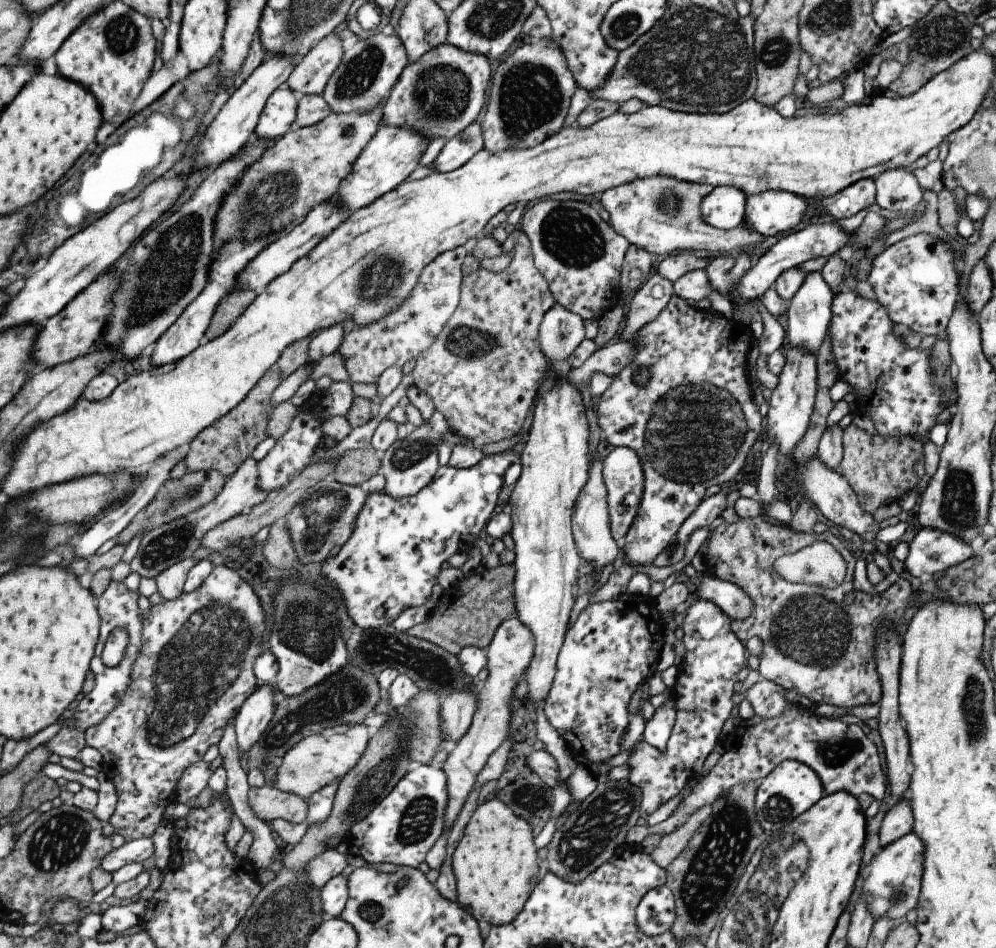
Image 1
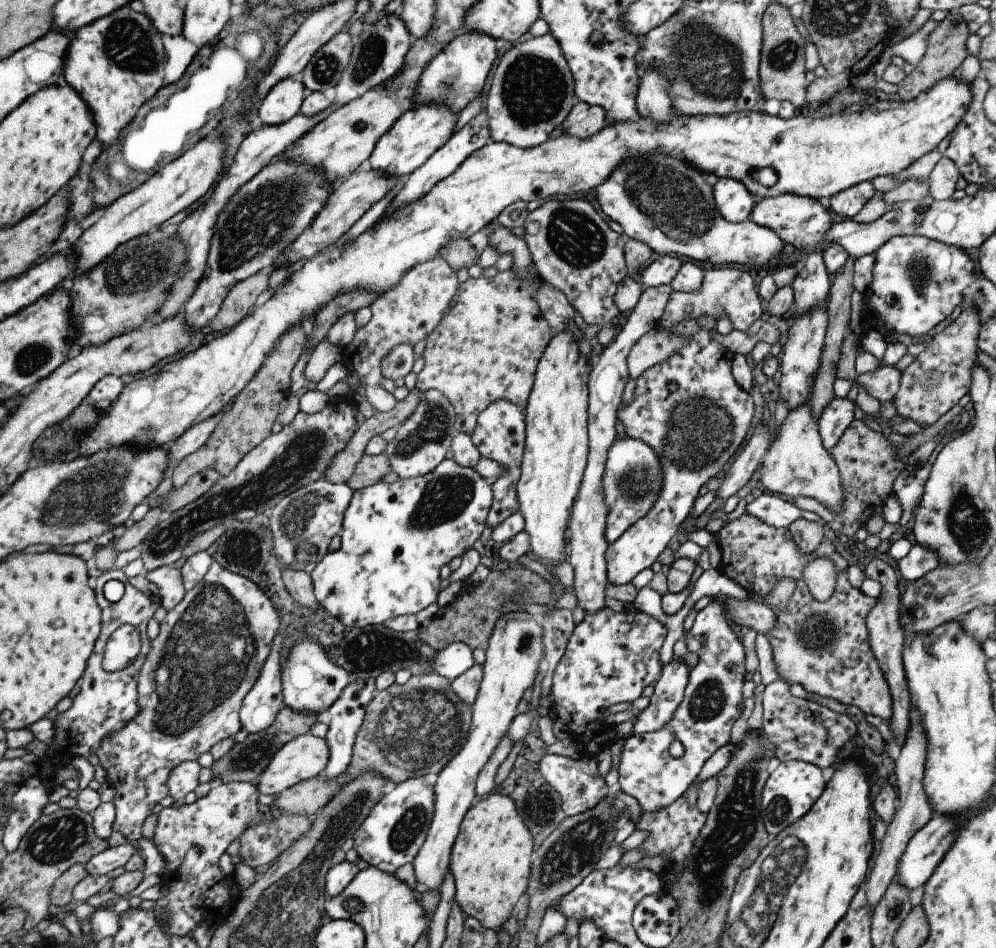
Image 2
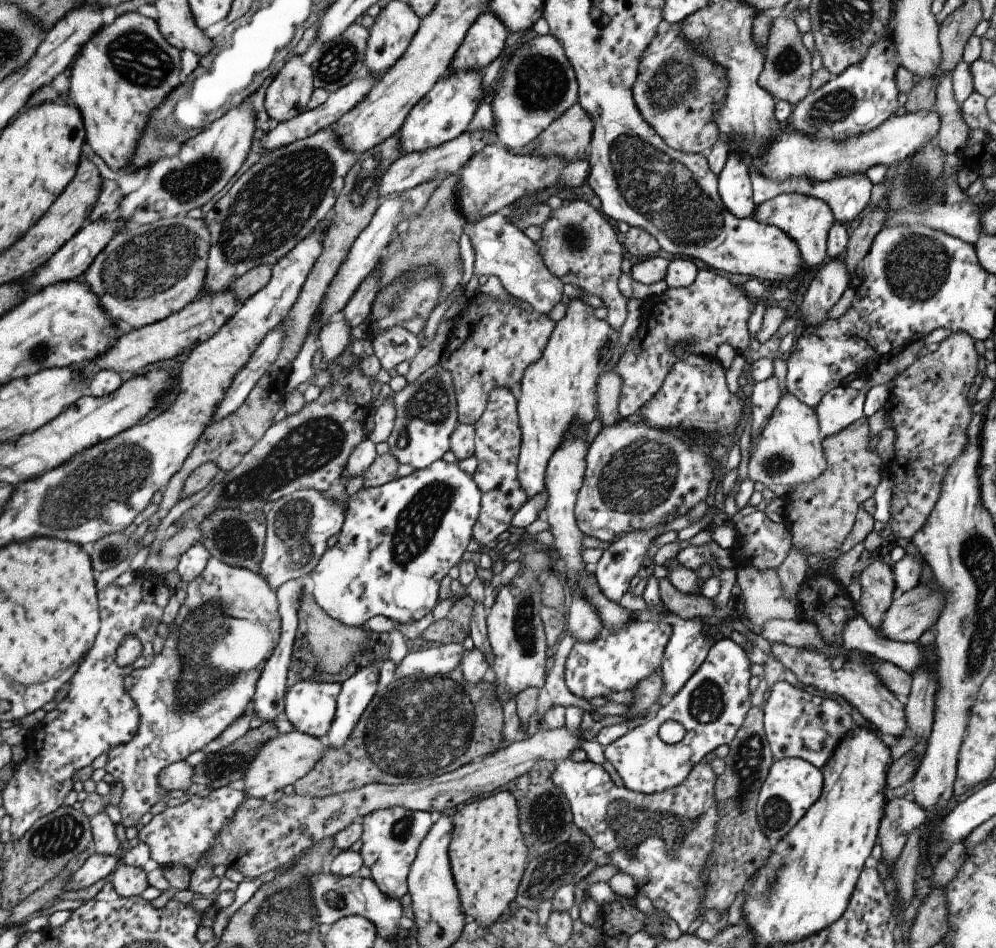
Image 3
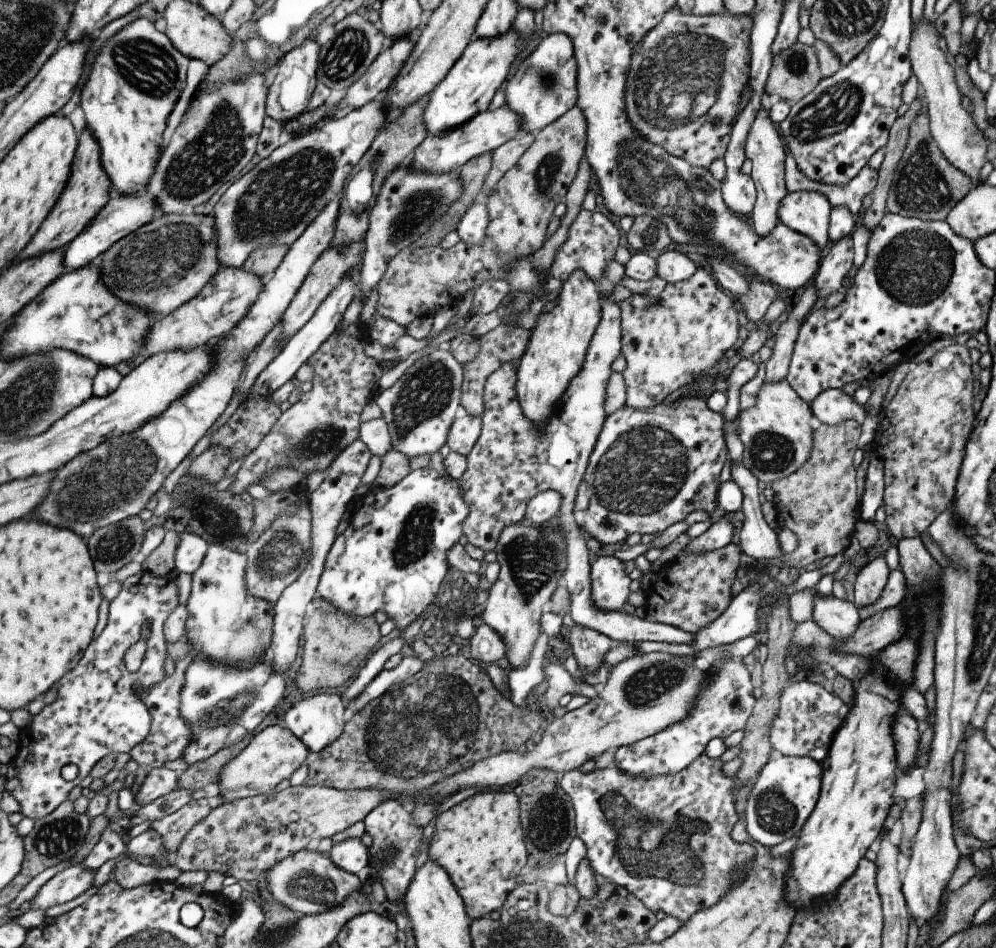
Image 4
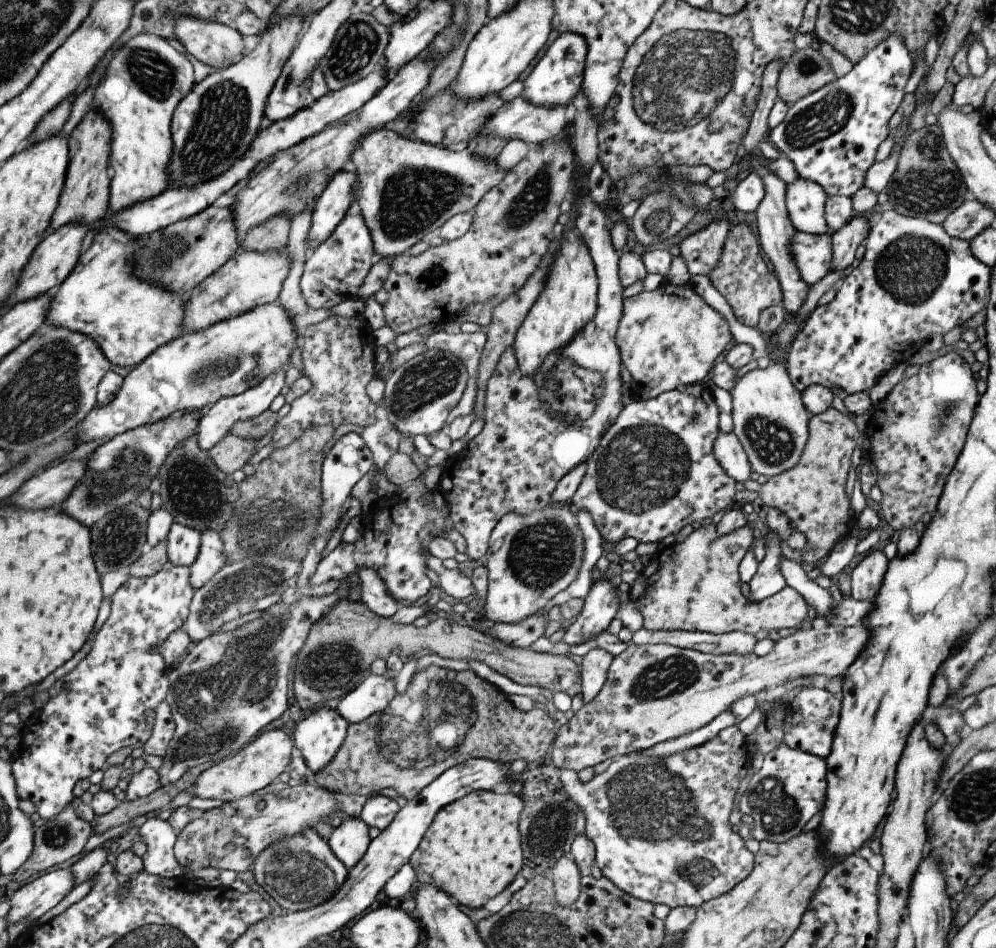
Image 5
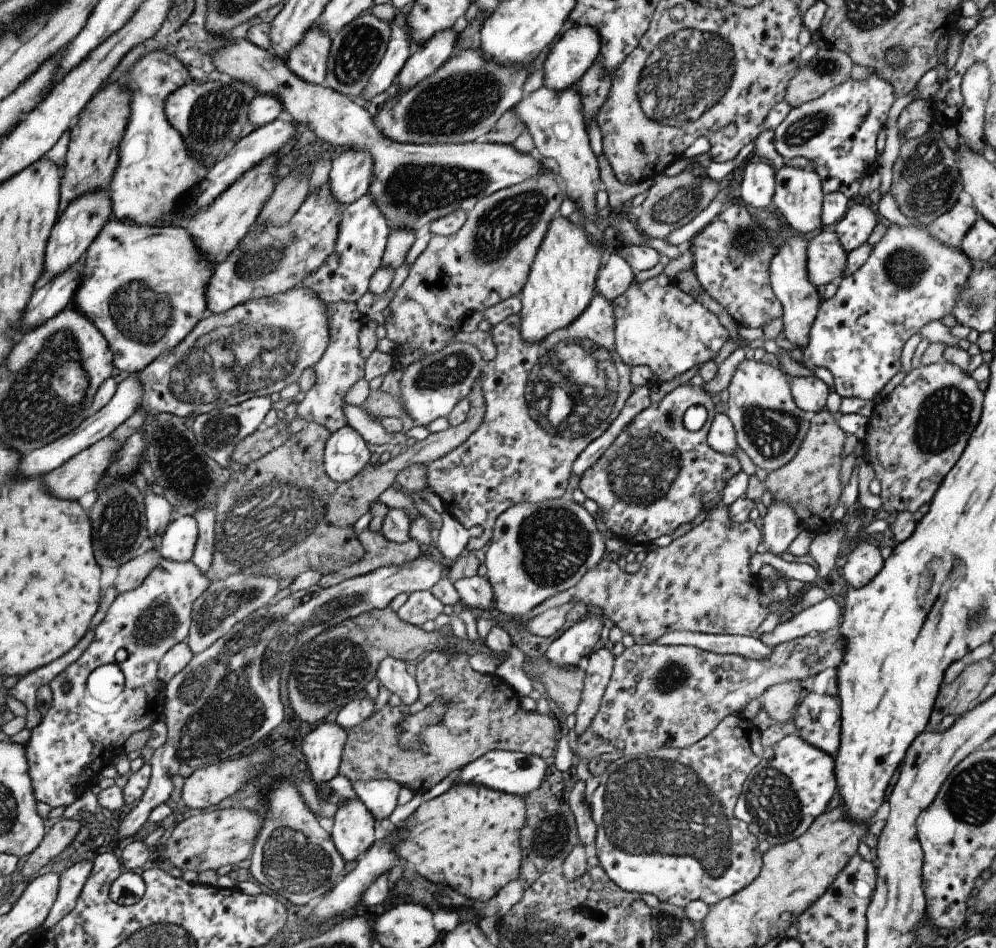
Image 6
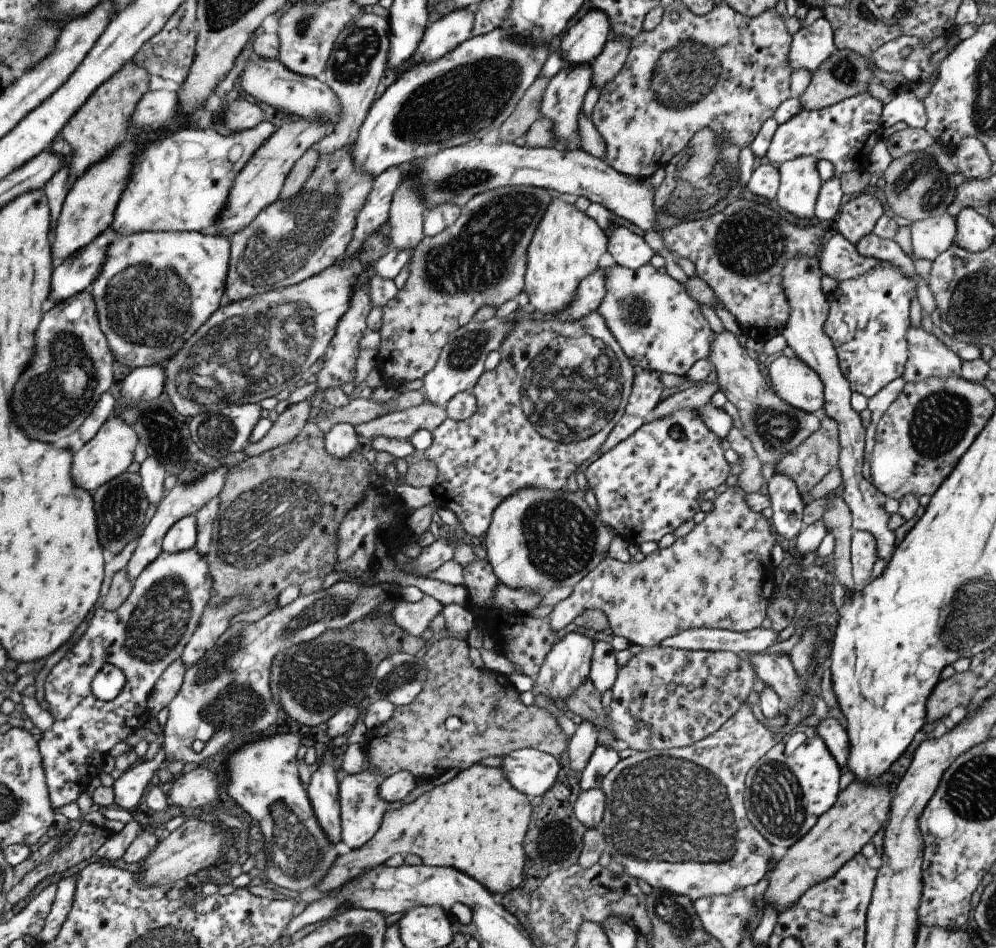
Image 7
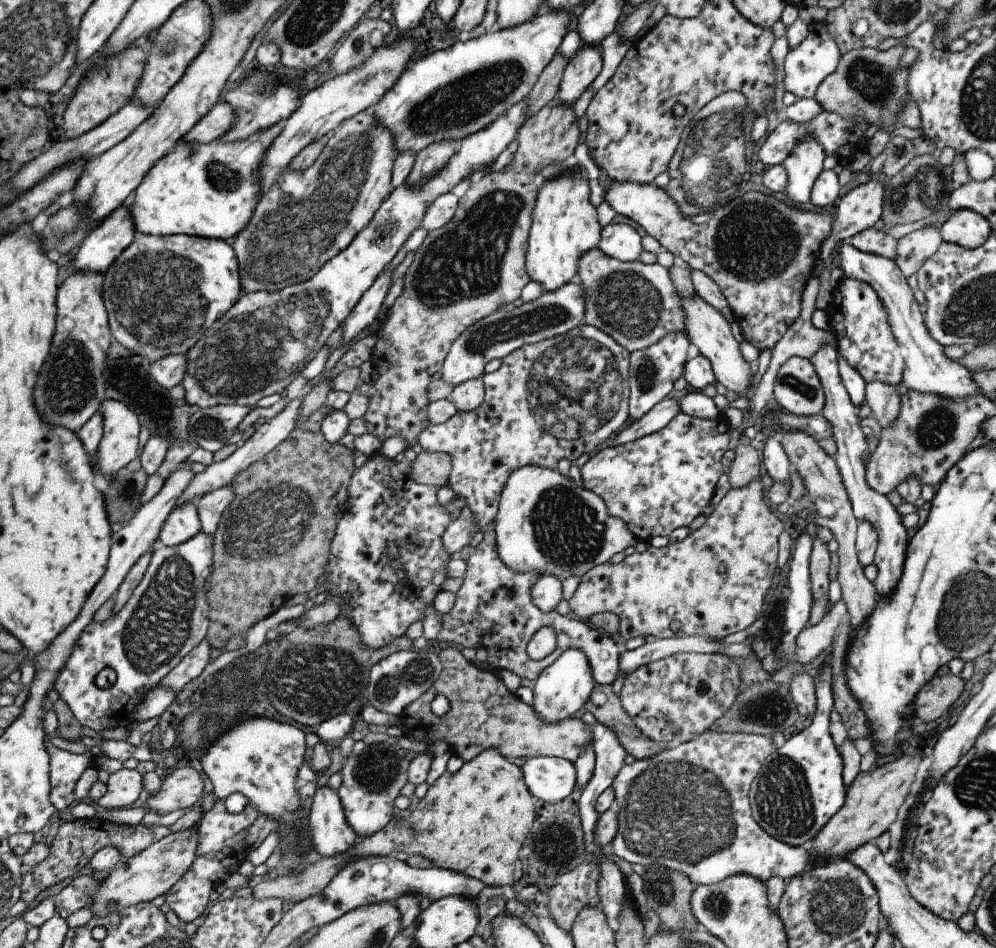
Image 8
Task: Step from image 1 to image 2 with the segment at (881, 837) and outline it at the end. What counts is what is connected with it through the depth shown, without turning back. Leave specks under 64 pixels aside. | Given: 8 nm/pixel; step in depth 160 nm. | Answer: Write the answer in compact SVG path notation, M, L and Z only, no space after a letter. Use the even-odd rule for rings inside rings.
M913 722L911 728L905 734L905 740L900 746L900 753L894 762L895 782L897 785L896 809L893 818L886 824L885 835L880 842L880 852L869 876L864 881L866 901L870 911L874 909L877 901L881 898L883 891L888 887L898 870L899 859L909 842L909 839L925 826L933 815L926 794L923 794L921 778L923 778L923 764L925 764L925 748L927 738L921 730L919 722Z

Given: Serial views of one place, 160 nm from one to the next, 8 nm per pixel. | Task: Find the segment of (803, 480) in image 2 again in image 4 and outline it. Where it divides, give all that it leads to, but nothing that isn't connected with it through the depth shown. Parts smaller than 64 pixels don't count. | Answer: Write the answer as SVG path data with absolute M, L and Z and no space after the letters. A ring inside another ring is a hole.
M785 379L774 383L764 380L757 390L755 403L738 412L738 437L743 447L740 463L761 482L773 482L789 476L809 458L812 449L812 429L807 422L811 416L809 405L797 396Z

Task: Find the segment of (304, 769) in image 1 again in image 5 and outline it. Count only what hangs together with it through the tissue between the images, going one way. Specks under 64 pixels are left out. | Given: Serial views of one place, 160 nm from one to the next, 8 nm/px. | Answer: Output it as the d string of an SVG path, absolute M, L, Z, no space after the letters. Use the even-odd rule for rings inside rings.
M270 730L259 734L251 742L245 744L237 753L229 755L218 763L213 763L210 768L201 772L189 793L200 799L233 801L255 791L263 789L277 779L277 776L286 771L291 760L292 738L284 730Z

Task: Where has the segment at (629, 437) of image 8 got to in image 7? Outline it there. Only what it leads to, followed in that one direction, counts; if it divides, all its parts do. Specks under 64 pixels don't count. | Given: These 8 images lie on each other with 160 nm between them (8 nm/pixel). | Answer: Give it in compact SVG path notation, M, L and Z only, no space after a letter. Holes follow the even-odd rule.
M702 383L701 386L691 386L685 390L677 391L671 396L661 399L647 416L644 423L648 423L667 415L670 415L677 409L698 409L700 406L709 403L713 393L718 390L717 385Z

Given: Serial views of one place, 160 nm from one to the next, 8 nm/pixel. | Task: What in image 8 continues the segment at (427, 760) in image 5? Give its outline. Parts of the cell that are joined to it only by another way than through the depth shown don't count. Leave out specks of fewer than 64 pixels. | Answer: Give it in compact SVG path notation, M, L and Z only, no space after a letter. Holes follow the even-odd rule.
M459 648L436 650L442 669L437 680L402 712L406 757L422 751L427 753L427 746L441 741L450 746L453 754L461 756L463 762L471 760L485 749L495 749L506 759L529 757L561 757L573 762L586 745L592 748L592 730L580 718L566 718L558 723L546 723L537 718L531 705L525 704L517 694L505 689L500 677L479 669L459 652ZM437 694L443 694L449 701L449 711L441 717L431 713L429 703Z

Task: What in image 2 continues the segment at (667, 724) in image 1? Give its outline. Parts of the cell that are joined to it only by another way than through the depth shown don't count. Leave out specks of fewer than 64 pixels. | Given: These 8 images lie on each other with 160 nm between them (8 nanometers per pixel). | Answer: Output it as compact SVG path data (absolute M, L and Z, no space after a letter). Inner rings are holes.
M675 657L662 666L647 707L636 714L633 733L648 733L668 722L681 702L689 671L690 667Z

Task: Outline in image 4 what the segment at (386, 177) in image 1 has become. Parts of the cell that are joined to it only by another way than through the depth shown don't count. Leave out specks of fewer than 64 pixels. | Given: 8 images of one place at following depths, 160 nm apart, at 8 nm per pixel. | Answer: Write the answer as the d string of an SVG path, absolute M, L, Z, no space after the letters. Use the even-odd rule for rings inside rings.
M513 29L506 30L502 35L493 38L482 38L477 36L469 41L469 44L463 49L461 56L453 63L453 66L447 71L445 78L438 82L430 92L428 103L422 114L422 125L425 125L427 135L437 135L457 128L470 118L477 116L480 112L488 109L489 103L495 94L495 91L503 82L507 81L509 68L517 54L523 50L525 41L522 41Z

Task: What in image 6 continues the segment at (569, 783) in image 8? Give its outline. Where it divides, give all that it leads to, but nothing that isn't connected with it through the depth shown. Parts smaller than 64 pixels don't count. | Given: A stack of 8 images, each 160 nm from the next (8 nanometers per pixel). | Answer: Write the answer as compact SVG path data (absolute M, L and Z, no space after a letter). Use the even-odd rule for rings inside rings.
M489 751L461 768L462 772L453 785L457 783L483 785L502 793L525 796L540 785L548 766L540 756L519 751Z

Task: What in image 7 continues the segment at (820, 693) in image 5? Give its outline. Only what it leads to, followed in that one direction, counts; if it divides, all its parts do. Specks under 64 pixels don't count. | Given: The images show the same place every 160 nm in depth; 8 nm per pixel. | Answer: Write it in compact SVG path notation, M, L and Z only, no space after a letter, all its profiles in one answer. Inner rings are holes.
M826 716L820 719L816 726L818 737L825 743L829 754L840 766L841 772L846 772L846 762L848 761L849 737L846 730L835 719Z

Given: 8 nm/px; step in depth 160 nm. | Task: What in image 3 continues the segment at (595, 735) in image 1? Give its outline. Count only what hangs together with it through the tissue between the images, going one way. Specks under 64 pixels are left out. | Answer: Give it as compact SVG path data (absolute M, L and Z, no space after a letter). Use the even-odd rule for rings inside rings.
M656 618L640 622L632 620L621 630L602 627L593 642L575 641L564 664L564 683L567 690L585 700L609 692L631 690L648 674L660 668L659 656L664 652L671 628Z

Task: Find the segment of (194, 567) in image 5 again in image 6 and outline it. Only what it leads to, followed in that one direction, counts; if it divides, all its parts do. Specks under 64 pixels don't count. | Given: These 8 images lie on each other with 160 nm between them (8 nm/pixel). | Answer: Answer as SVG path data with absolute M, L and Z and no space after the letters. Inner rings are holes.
M208 508L197 509L192 517L195 519L197 536L190 560L202 572L207 572L213 556L215 538L214 511Z

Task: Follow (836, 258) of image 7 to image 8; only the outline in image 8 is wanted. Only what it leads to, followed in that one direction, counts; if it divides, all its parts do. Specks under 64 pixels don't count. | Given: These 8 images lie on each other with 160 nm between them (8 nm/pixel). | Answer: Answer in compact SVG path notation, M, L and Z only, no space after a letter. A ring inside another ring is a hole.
M849 243L839 248L837 257L839 257L837 266L842 270L843 276L866 282L880 298L887 313L887 322L893 338L902 349L904 362L902 382L908 391L934 394L951 400L966 399L979 394L971 372L957 361L948 359L944 355L943 347L927 334L918 303L913 299L912 290L909 289L906 278L891 259L861 252Z

